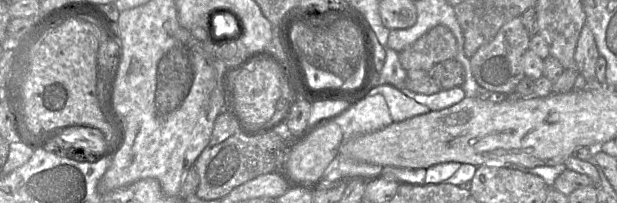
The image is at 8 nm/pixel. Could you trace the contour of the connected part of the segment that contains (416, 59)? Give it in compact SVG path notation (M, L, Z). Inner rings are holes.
M436 25L412 44L398 52L399 62L406 70L429 72L436 64L454 59L457 42L444 25Z

